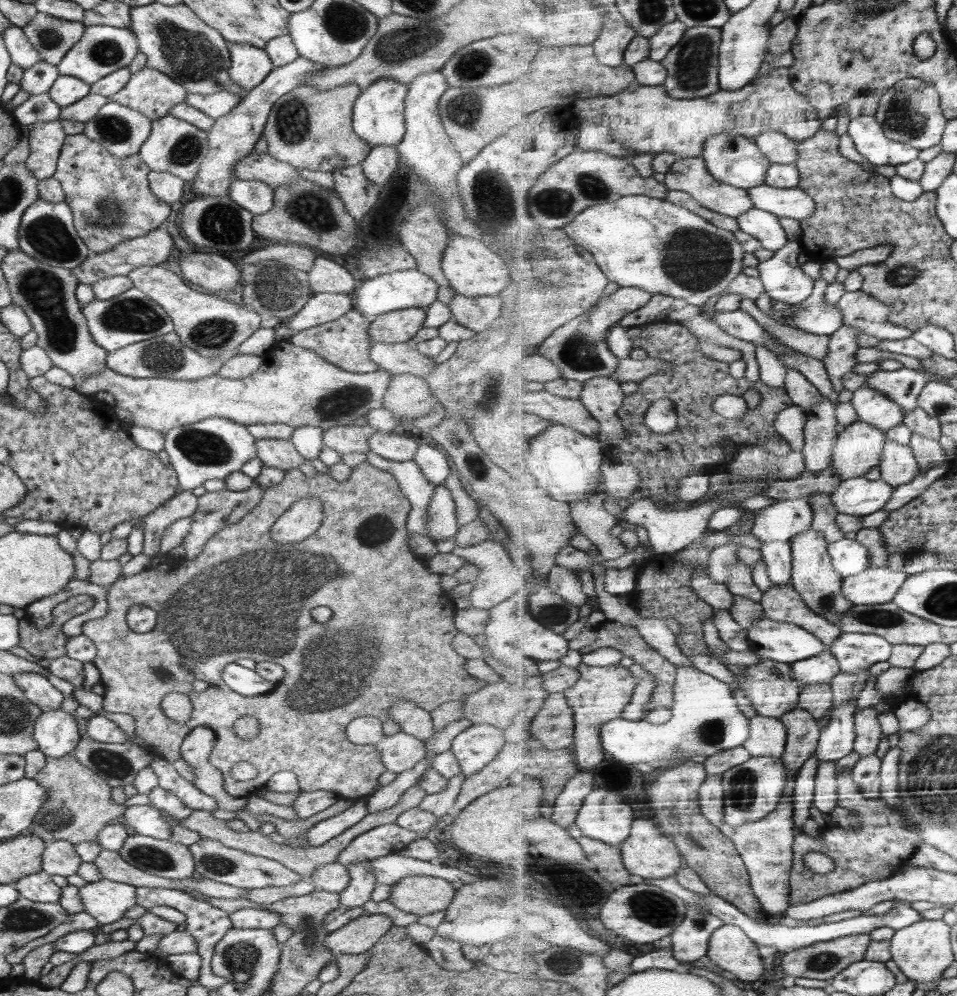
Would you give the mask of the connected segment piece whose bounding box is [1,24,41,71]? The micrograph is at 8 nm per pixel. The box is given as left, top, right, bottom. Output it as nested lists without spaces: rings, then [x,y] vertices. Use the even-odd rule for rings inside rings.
[[[10,26],[1,35],[7,51],[10,53],[11,62],[26,71],[40,62],[41,56],[34,50],[28,38],[22,33],[22,27]]]

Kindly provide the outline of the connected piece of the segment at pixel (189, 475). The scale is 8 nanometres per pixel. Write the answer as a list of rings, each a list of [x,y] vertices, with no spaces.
[[[210,417],[195,422],[194,424],[177,426],[169,430],[165,435],[165,447],[163,448],[169,456],[171,466],[177,474],[180,491],[192,491],[198,486],[203,486],[206,480],[225,480],[229,474],[240,471],[242,465],[257,457],[255,438],[247,429],[247,425],[232,422],[227,418]]]

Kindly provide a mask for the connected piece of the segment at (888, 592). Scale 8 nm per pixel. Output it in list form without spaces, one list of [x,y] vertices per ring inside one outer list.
[[[890,565],[869,568],[860,574],[845,577],[843,593],[855,604],[881,604],[892,602],[909,580],[905,568],[894,570]]]

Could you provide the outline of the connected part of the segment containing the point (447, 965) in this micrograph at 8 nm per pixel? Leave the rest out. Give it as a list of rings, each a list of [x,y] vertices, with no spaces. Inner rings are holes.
[[[438,933],[425,944],[424,949],[434,962],[444,970],[454,972],[470,972],[475,962],[466,960],[462,955],[461,944],[455,940],[443,937]]]

